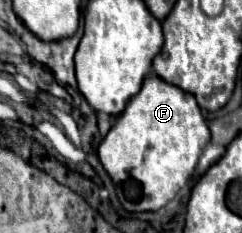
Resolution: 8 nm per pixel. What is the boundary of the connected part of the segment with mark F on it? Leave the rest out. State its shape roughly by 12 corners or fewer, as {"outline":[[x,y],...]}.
{"outline":[[149,76],[99,146],[121,206],[159,210],[211,140]]}

